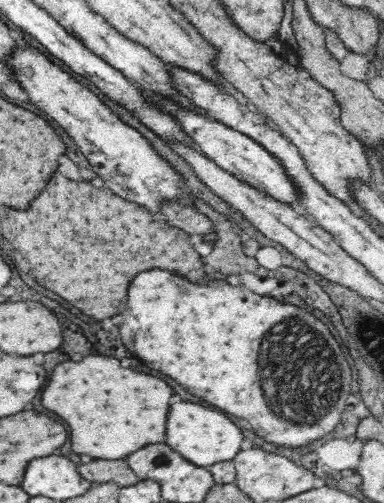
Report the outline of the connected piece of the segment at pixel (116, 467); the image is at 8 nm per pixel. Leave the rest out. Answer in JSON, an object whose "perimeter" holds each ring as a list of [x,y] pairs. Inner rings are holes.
{"perimeter":[[[91,460],[87,464],[79,464],[77,472],[91,482],[117,482],[121,486],[137,484],[139,478],[123,460]]]}

